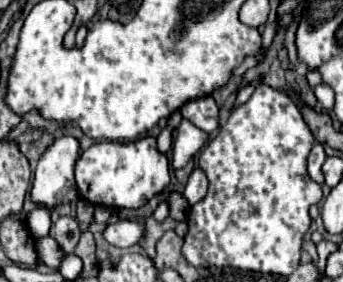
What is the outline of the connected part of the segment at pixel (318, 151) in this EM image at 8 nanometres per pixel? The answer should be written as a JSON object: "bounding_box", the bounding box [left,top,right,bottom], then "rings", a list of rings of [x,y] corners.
{"bounding_box":[308,144,326,184],"rings":[[[314,144],[312,146],[312,152],[308,156],[308,174],[318,184],[324,184],[324,176],[322,176],[322,170],[320,170],[322,164],[324,164],[324,158],[326,158],[324,148],[320,144]]]}

